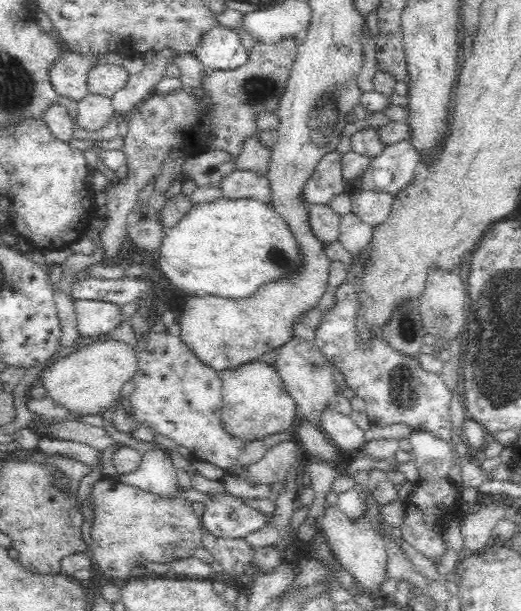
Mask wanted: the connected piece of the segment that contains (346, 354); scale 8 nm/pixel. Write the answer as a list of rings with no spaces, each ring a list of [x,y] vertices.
[[[344,282],[333,290],[334,307],[321,313],[314,344],[325,359],[342,373],[347,387],[354,391],[354,395],[364,399],[367,421],[378,427],[402,423],[410,431],[423,431],[443,439],[454,450],[456,443],[452,439],[450,416],[452,396],[440,374],[424,370],[418,359],[398,353],[380,337],[372,344],[362,344],[354,327],[359,304],[354,283]]]

